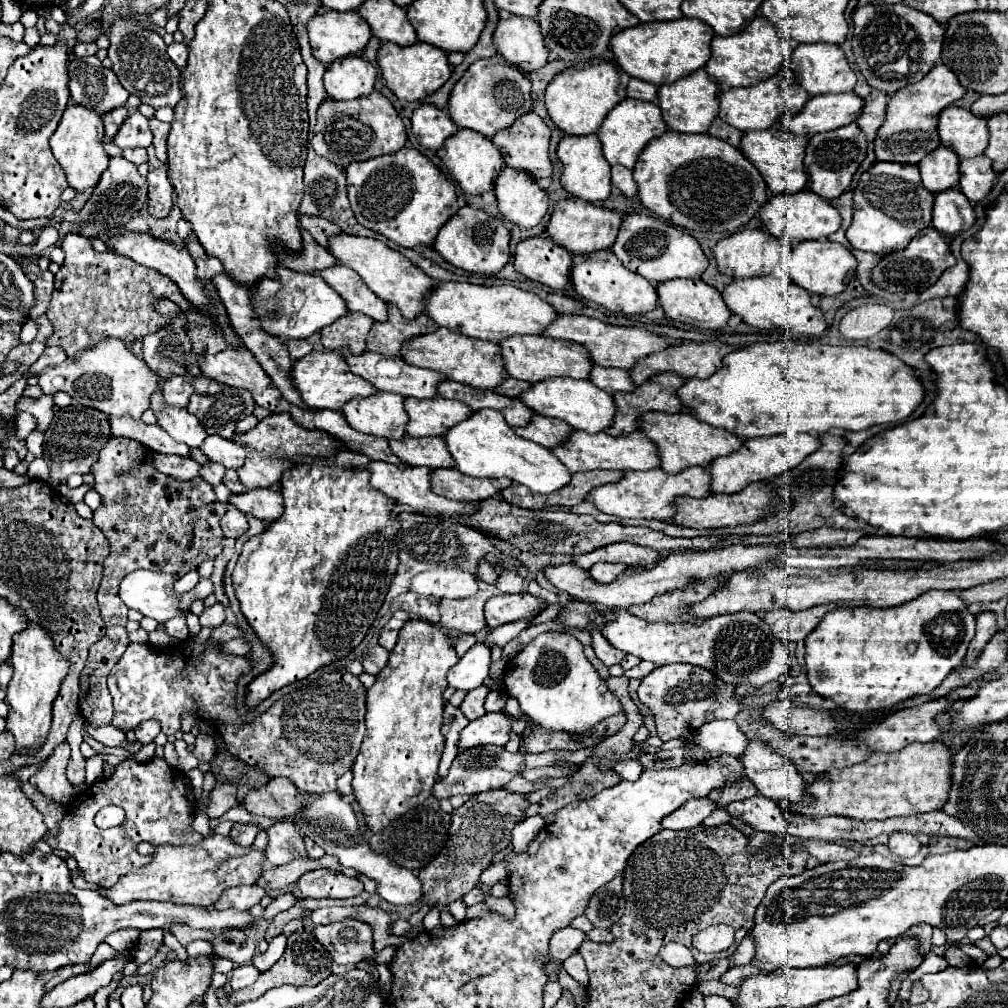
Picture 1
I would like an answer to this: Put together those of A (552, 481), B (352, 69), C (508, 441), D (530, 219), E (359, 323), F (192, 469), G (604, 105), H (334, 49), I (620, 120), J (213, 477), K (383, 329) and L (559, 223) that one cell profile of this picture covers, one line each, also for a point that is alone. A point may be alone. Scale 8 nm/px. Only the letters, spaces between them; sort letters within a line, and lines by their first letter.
A C
B
D
E
F
G
H
I
J
K
L

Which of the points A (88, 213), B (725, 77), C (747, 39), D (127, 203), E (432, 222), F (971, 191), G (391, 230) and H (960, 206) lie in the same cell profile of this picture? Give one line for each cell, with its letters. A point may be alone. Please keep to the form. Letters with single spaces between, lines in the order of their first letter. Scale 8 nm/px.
A D
B C
E G
F
H

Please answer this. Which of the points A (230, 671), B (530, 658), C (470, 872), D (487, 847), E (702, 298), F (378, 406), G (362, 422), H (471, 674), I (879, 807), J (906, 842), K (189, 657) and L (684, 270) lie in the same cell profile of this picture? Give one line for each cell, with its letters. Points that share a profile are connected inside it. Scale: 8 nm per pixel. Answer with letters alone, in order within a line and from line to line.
A K
B
C D
E
F G
H
I
J
L

